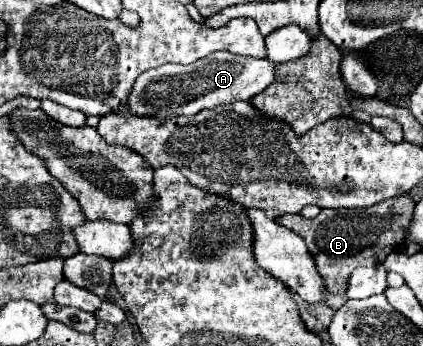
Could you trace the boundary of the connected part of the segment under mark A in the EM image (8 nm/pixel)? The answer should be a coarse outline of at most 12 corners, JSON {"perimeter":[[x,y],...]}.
{"perimeter":[[223,51],[137,77],[127,107],[159,119],[249,101],[277,63]]}

